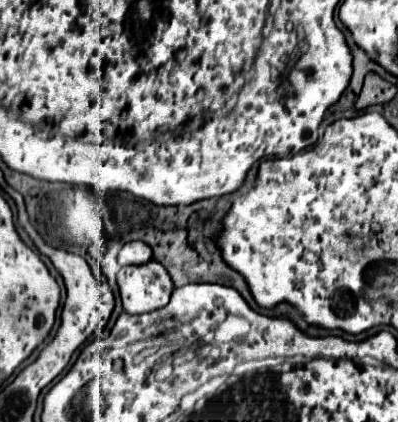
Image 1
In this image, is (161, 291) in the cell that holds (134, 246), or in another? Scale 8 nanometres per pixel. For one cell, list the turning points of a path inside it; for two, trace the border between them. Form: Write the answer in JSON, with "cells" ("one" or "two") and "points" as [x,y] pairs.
{"cells":"two","points":[[120,266],[142,265],[143,263],[146,263],[147,261],[150,261],[153,258]]}

